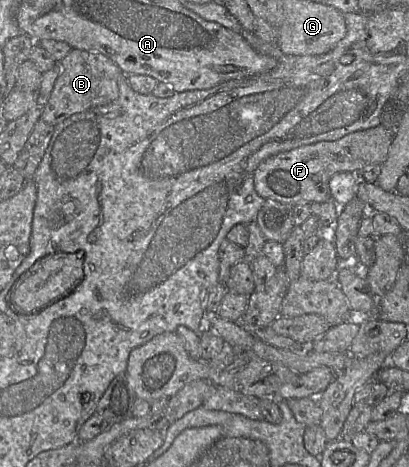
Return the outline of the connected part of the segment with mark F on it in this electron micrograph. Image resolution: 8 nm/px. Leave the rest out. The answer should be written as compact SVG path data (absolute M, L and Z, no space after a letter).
M380 124L370 129L347 134L335 141L322 141L279 153L263 161L255 170L253 175L255 190L265 200L275 200L291 206L328 202L332 200L329 188L331 177L341 172L360 172L368 165L382 164L388 156L392 138L389 132Z

